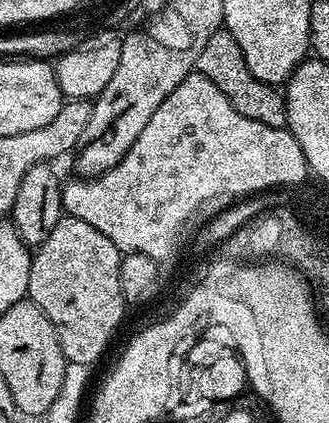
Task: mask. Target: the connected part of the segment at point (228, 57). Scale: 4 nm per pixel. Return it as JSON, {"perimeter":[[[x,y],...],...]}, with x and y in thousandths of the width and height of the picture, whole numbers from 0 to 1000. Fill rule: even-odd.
{"perimeter":[[[687,71],[638,80],[638,92],[614,116],[614,128],[602,128],[593,168],[638,184],[638,194],[650,194],[663,213],[675,213],[675,222],[699,232],[699,251],[711,251],[723,270],[748,279],[772,279],[824,303],[863,303],[872,296],[875,260],[866,229],[854,220],[848,227],[839,220],[848,215],[830,201],[796,194],[772,184],[772,175],[760,175],[760,156],[748,156],[736,109],[723,109],[723,99],[711,99],[711,90]]]}

